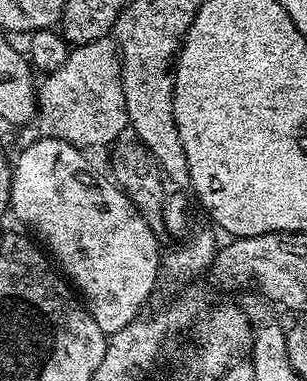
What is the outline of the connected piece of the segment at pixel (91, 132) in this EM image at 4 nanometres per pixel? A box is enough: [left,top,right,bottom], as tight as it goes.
[38,37,129,148]

